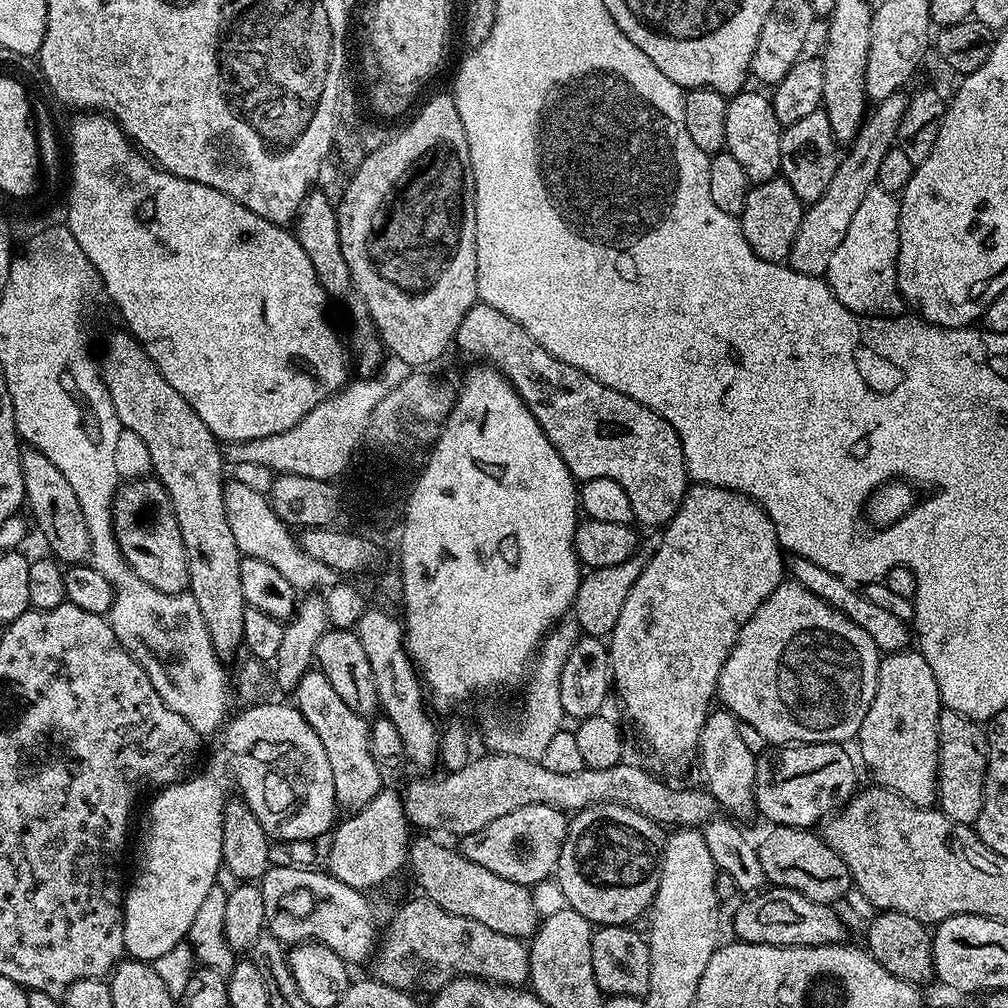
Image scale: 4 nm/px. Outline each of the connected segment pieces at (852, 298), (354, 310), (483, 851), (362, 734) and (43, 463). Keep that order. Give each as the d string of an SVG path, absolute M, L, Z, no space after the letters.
M872 188L854 213L854 219L846 229L846 238L842 238L838 250L834 250L830 257L826 279L842 306L859 316L891 318L905 311L904 297L900 295L896 277L899 241L899 199L884 188Z
M319 190L308 193L294 221L294 235L296 241L302 246L302 250L306 250L306 258L310 258L310 266L314 266L314 274L324 288L324 293L335 303L337 300L348 311L348 320L352 323L353 345L351 344L351 347L354 349L355 367L357 364L364 371L361 373L371 373L381 363L382 345L380 337L376 335L376 327L372 325L372 319L366 310L364 300L356 292L354 282L350 278L350 266L346 266L346 258L342 255L342 238L338 238L336 204L328 201L326 193L319 192Z
M549 804L522 806L522 810L510 810L510 814L502 814L502 818L487 823L482 830L459 837L458 851L470 858L470 862L490 870L490 874L498 874L498 878L510 878L510 882L533 886L555 873L566 842L568 821L565 813Z
M313 670L305 674L294 690L294 707L310 722L314 734L318 734L318 742L326 750L326 758L330 758L330 774L334 774L334 794L337 805L341 809L355 810L365 808L382 790L380 784L381 765L371 754L371 734L369 721L365 717L354 714L342 697L330 686L326 674Z
M31 446L21 447L20 465L26 508L32 511L31 519L34 524L36 519L41 534L48 539L47 551L64 566L87 561L90 550L90 530L86 528L86 514L82 514L78 494L74 494L70 482L66 482L62 470L58 470L58 466L54 466L54 462L50 462L50 458L42 454L42 450Z

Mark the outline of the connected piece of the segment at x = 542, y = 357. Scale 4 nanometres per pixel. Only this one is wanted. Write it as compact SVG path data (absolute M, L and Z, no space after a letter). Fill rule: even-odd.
M478 302L468 311L466 318L462 318L462 326L458 326L454 344L466 355L473 356L476 359L473 361L487 362L509 380L577 481L610 478L618 482L618 486L622 486L630 498L637 525L649 524L659 529L674 518L680 503L684 501L684 493L690 487L690 477L684 465L682 442L670 422L666 422L654 410L642 406L642 402L634 402L634 398L618 394L618 390L602 386L602 382L590 378L590 374L582 374L582 370L566 366L566 362L546 354L546 350L542 350L542 346L538 346L538 342L534 342L534 338L530 338L530 334L526 334L518 322L514 322L514 318L506 318L502 310L494 310L494 306L489 304Z

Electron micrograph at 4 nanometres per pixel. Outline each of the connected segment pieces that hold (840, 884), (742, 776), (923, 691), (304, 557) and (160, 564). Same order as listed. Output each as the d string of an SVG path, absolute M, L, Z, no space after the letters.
M772 826L767 830L769 832L765 834L764 841L759 841L758 851L760 861L762 862L764 878L769 885L778 888L789 888L790 890L797 891L798 894L804 895L810 902L829 905L835 905L847 897L849 888L853 887L852 875L846 866L846 862L842 862L840 855L829 846L827 840L821 838L817 833L816 837L814 834L815 831L805 830L803 828Z
M727 710L709 711L706 722L702 726L698 757L700 756L700 772L704 775L703 787L716 800L721 809L724 808L729 817L757 815L754 798L754 778L756 777L757 753L746 746L740 733L741 721Z
M905 650L901 652L889 652L887 655L881 659L880 662L880 669L878 670L878 686L876 687L876 693L874 694L874 702L870 702L870 710L866 710L866 718L862 718L862 726L860 727L860 731L858 733L858 741L860 740L860 756L859 759L862 761L864 759L864 764L866 767L868 767L868 772L870 775L873 776L875 783L877 785L883 786L885 788L892 789L893 792L896 792L899 794L899 796L903 796L904 799L911 802L911 804L917 804L919 808L926 808L932 805L935 805L938 800L938 773L940 771L940 747L938 746L938 718L940 717L942 711L942 705L940 702L940 695L938 694L938 682L934 682L934 670L930 670L930 666L926 662L926 658L922 653L919 652L919 650Z
M229 479L224 486L226 502L226 522L230 522L230 530L234 533L234 542L238 542L241 557L262 558L270 562L296 588L297 593L312 594L317 590L327 590L338 582L338 573L318 558L310 558L298 539L297 533L274 514L269 497L256 490L250 490L240 482Z
M145 478L121 483L112 499L112 525L124 561L142 582L166 594L178 594L188 588L188 559L182 530L178 530L172 503L160 480Z

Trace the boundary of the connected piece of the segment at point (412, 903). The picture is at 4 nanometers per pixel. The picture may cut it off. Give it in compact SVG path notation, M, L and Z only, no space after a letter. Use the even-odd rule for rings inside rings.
M419 898L420 900L408 900L405 902L404 905L401 906L400 909L397 910L396 913L393 914L392 916L392 921L389 922L388 924L388 929L385 930L383 929L382 935L379 937L378 940L378 947L375 949L374 952L374 961L376 960L376 965L373 966L371 975L375 977L375 979L381 980L386 986L394 986L398 990L402 990L403 992L411 992L413 994L421 994L420 992L428 992L427 994L435 994L440 991L440 989L445 988L451 980L456 980L460 976L474 976L476 977L477 980L487 980L489 982L495 982L498 984L511 984L513 986L524 986L529 983L529 976L531 974L530 970L530 962L528 961L529 957L529 945L525 943L523 939L519 936L507 936L506 934L498 934L498 930L490 930L490 926L482 926L482 922L474 922L474 918L466 918L465 916L459 916L458 914L450 914L446 910L442 910L442 906L438 906L435 904L430 899L427 898Z

